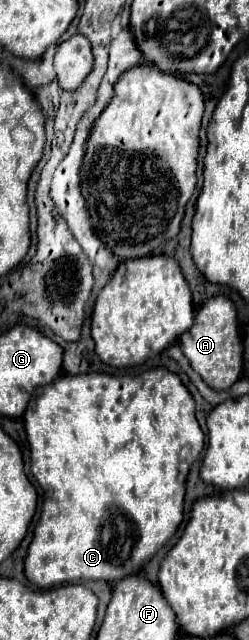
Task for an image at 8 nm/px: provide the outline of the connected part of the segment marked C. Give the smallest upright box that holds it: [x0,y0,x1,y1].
[25,367,203,587]

